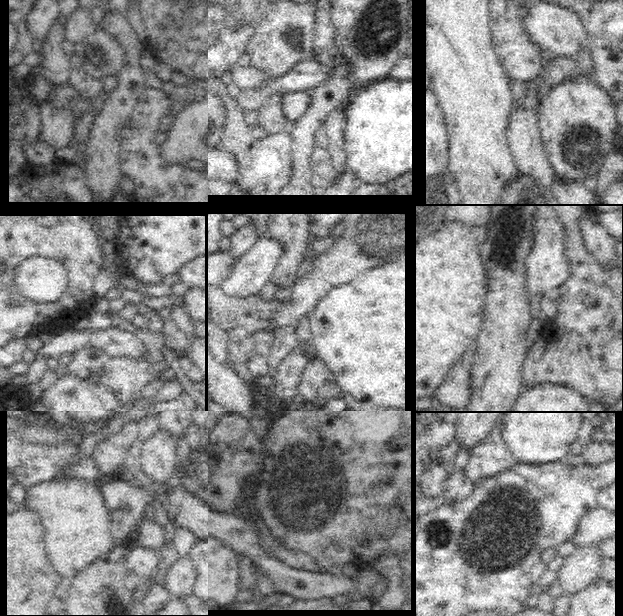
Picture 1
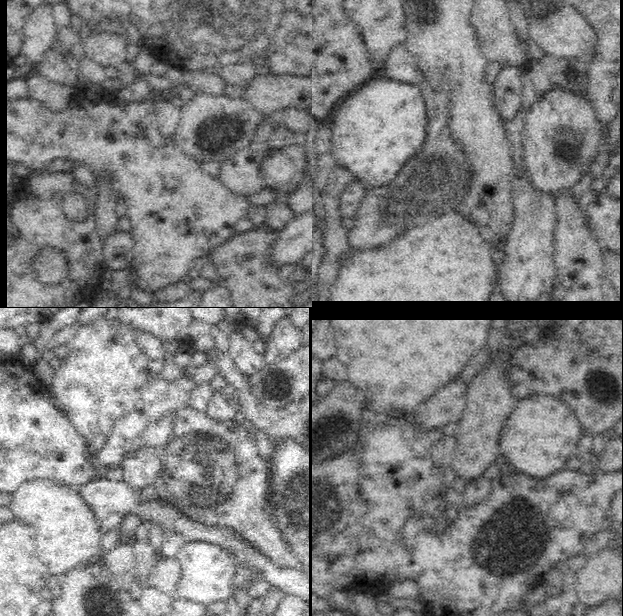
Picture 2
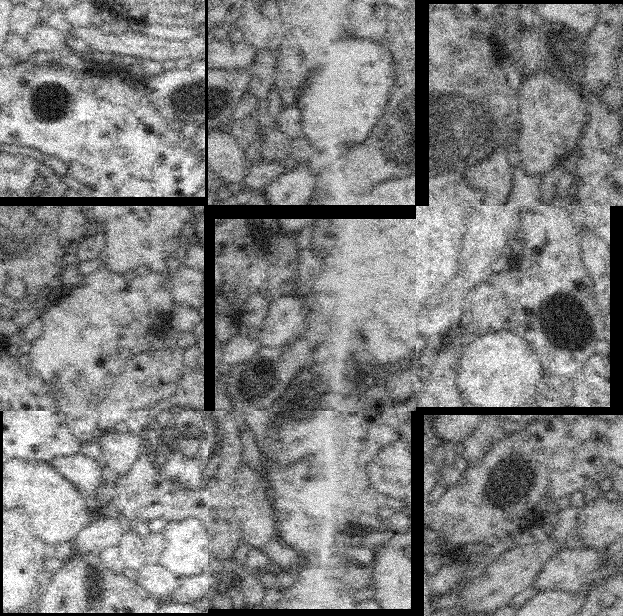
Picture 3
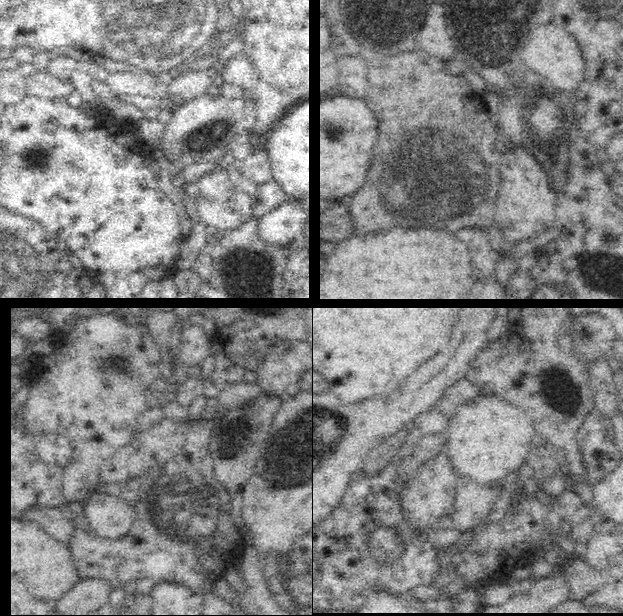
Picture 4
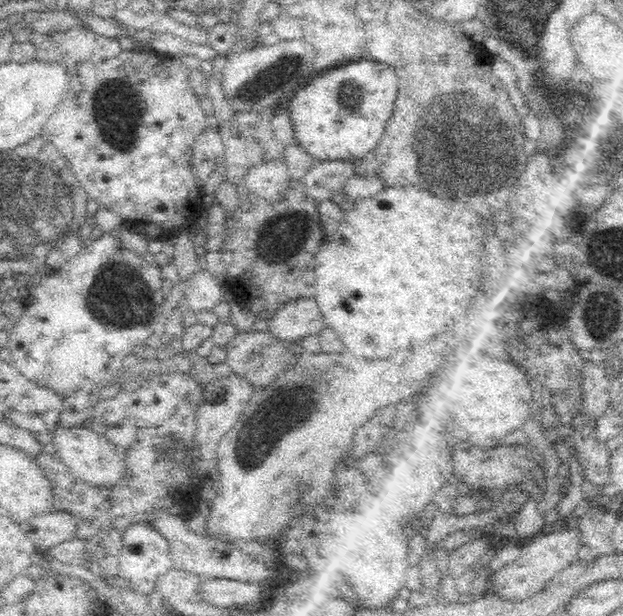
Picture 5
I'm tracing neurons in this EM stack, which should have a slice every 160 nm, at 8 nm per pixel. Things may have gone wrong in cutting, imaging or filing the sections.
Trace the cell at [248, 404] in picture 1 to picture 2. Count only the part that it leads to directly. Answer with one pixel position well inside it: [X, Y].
[329, 429]

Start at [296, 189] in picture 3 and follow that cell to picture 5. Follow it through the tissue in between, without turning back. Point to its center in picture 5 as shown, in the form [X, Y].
[326, 179]

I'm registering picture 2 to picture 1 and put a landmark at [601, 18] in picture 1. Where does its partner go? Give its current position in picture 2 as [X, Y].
[588, 13]

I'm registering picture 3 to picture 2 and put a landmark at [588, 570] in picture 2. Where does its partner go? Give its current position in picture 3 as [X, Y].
[581, 513]

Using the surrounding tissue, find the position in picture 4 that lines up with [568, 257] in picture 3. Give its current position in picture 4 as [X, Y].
[565, 324]

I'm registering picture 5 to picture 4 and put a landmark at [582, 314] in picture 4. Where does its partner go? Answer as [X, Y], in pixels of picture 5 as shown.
[601, 287]

